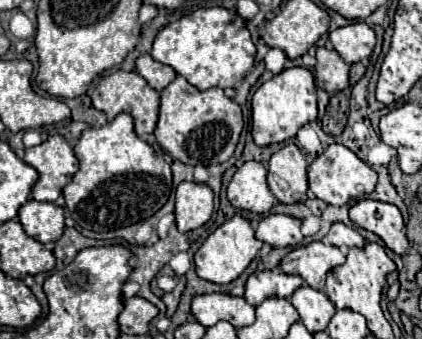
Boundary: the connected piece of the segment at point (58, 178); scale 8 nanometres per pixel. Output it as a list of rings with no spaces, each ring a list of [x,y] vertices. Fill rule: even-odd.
[[[53,135],[41,145],[25,149],[23,161],[39,173],[39,179],[31,191],[35,201],[55,201],[79,167],[73,149],[61,135]]]

